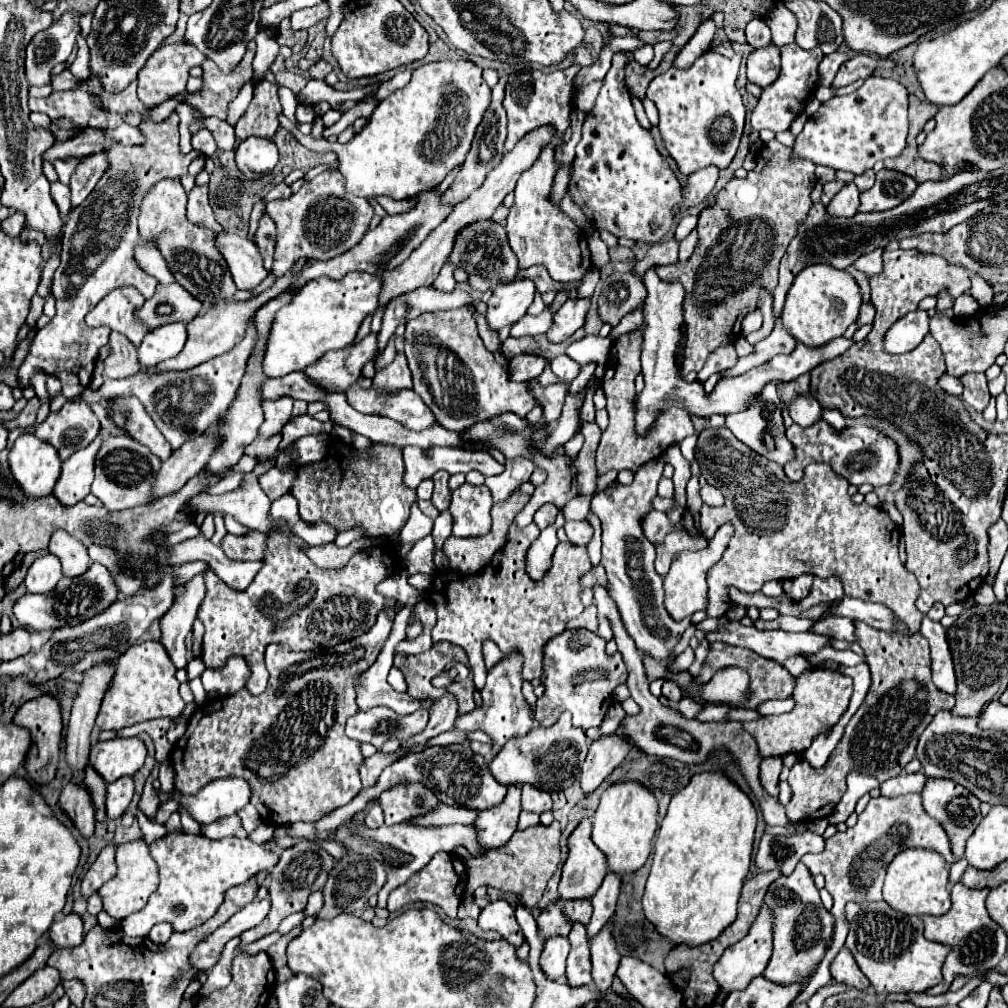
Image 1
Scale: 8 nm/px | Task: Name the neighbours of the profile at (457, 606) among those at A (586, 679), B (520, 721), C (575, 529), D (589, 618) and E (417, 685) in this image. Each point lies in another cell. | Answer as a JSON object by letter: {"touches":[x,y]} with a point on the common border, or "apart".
{"A":{"touches":[544,649]},"B":{"touches":[522,662]},"C":{"touches":[577,544]},"D":{"touches":[572,617]},"E":{"touches":[457,645]}}

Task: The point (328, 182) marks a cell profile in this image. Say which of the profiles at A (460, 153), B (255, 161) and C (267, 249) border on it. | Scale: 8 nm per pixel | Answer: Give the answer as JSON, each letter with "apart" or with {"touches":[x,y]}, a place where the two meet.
{"A":{"touches":[347,190]},"B":"apart","C":{"touches":[275,238]}}

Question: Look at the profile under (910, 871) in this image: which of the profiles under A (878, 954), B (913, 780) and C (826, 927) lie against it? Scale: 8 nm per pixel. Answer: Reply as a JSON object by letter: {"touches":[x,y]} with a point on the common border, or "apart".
{"A":{"touches":[899,911]},"B":"apart","C":"apart"}

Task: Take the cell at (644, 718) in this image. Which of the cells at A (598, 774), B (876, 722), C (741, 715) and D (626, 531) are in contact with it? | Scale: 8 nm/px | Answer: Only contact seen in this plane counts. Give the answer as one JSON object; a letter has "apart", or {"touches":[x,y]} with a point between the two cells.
{"A":{"touches":[623,737]},"B":{"touches":[785,814]},"C":{"touches":[735,720]},"D":{"touches":[623,623]}}

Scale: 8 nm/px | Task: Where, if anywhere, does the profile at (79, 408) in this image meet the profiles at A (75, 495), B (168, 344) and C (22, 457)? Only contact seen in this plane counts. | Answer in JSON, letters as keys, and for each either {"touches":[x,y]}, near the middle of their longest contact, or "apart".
{"A":{"touches":[81,449]},"B":"apart","C":{"touches":[50,445]}}

